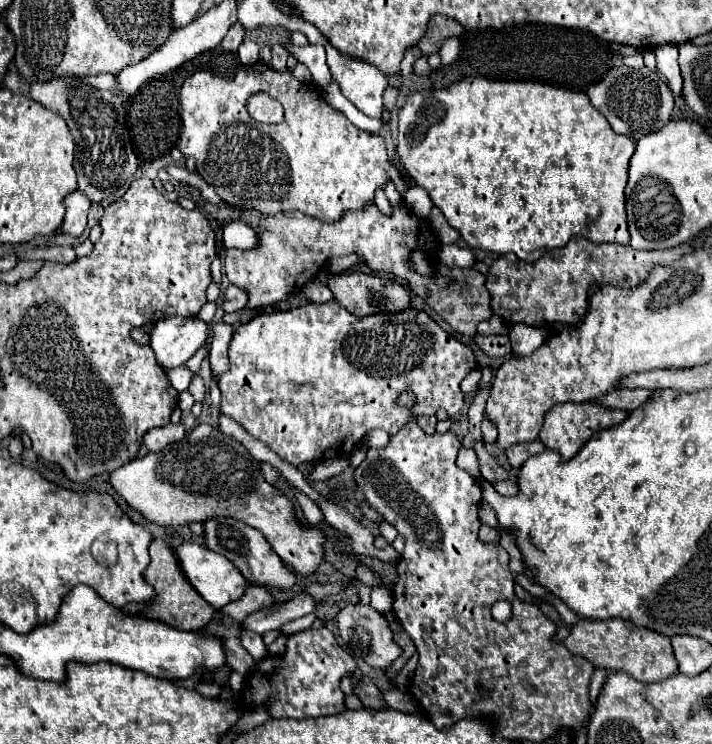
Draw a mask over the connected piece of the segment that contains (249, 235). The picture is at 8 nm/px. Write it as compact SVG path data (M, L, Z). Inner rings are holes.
M244 223L224 225L224 245L226 247L252 247L254 233Z

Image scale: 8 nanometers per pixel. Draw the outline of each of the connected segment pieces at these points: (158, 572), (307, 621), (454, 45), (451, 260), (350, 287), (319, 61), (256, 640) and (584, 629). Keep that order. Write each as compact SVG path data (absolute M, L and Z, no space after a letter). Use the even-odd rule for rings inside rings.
M152 541L150 543L150 565L144 573L144 579L156 589L156 599L152 601L152 607L144 611L146 617L150 619L158 619L166 625L172 625L176 629L186 629L186 631L196 631L202 629L210 623L212 615L216 613L216 609L212 609L194 589L192 585L188 585L188 579L180 573L180 565L176 565L176 557L172 557L172 545L166 541Z
M314 613L304 615L302 619L296 619L296 621L292 621L292 623L286 623L286 625L282 625L280 629L282 629L282 633L300 633L300 631L308 629L312 623L314 623Z
M448 37L442 47L440 47L440 57L442 57L442 63L448 65L452 63L456 57L458 57L458 51L460 51L460 41L456 37Z
M440 245L438 255L440 255L438 259L448 267L466 269L466 267L474 267L474 263L476 263L476 257L472 255L472 251L464 249L460 245Z
M344 271L340 275L332 275L328 287L334 293L334 299L356 317L366 317L374 313L396 313L410 307L408 291L394 277L378 277L378 275L364 275L358 271Z
M286 45L286 49L298 57L298 61L302 61L314 81L322 87L326 87L332 81L332 73L328 73L328 63L326 63L326 51L324 45L306 45L306 47L296 47L296 45Z
M242 629L242 635L240 635L240 641L246 651L253 657L255 661L260 661L268 654L268 649L262 641L262 635L256 635L248 629Z
M618 617L616 619L604 619L604 621L580 619L570 629L570 635L564 639L564 647L572 655L580 655L600 669L614 669L614 671L622 669L630 677L638 679L640 683L664 681L670 675L674 675L678 669L668 637L664 637L656 631L644 629L644 627L636 627L630 621L618 619Z

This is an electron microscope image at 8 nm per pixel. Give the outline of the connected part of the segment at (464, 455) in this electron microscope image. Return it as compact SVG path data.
M460 449L458 453L458 459L456 459L456 465L460 469L464 469L470 477L478 479L480 477L480 469L478 469L478 459L476 459L476 453L472 449Z

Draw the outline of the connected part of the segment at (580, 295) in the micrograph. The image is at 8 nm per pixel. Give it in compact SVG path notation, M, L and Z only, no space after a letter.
M572 237L568 245L544 253L544 257L534 263L524 263L514 253L506 253L494 261L486 275L486 287L492 293L492 311L506 323L542 325L560 321L566 325L576 325L586 315L590 285L608 283L616 287L634 287L648 277L654 265L670 265L688 253L688 247L692 247L692 243L666 251L636 251L630 245L598 245L586 237Z

